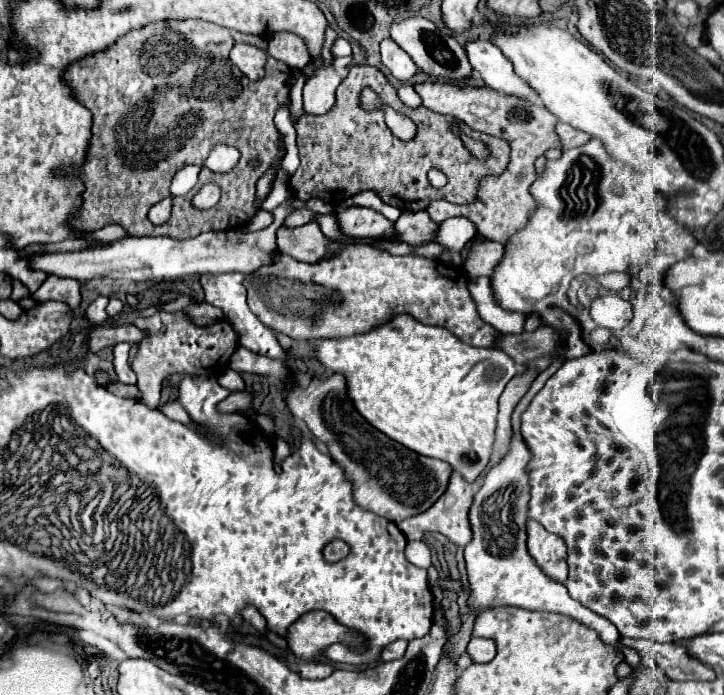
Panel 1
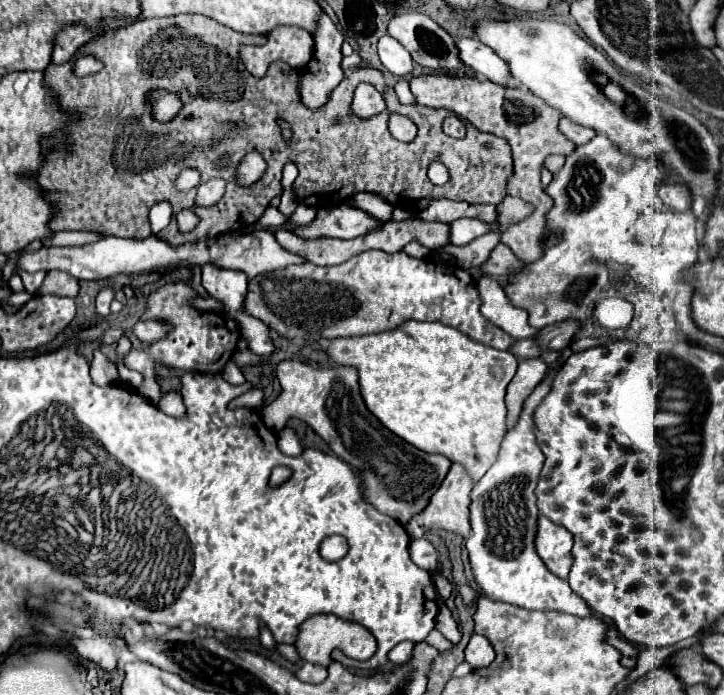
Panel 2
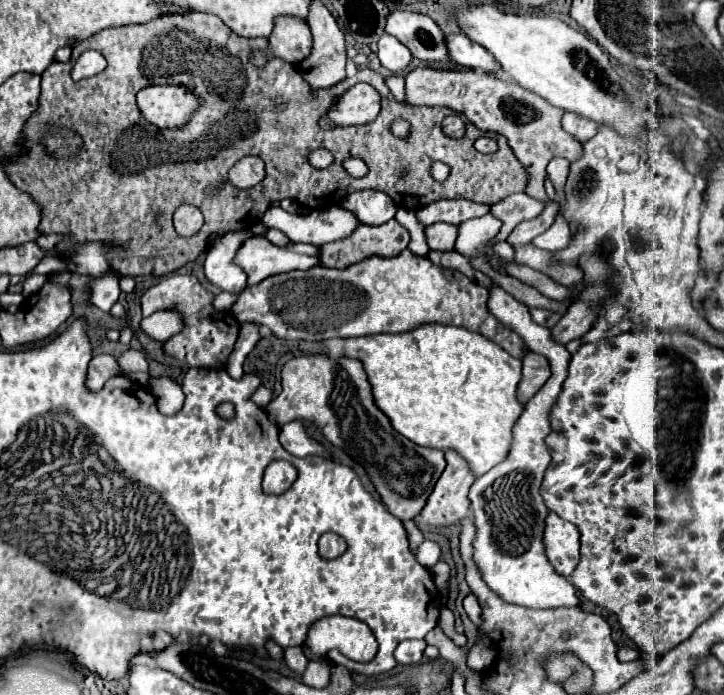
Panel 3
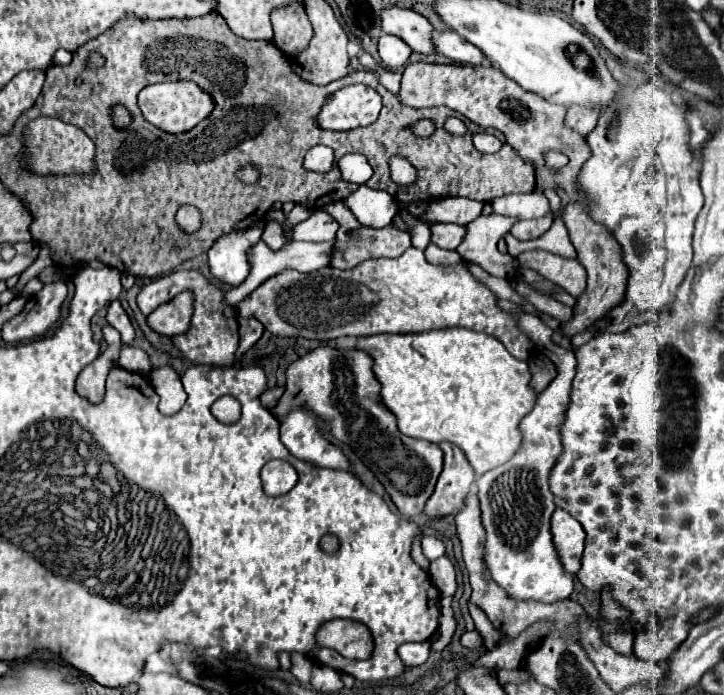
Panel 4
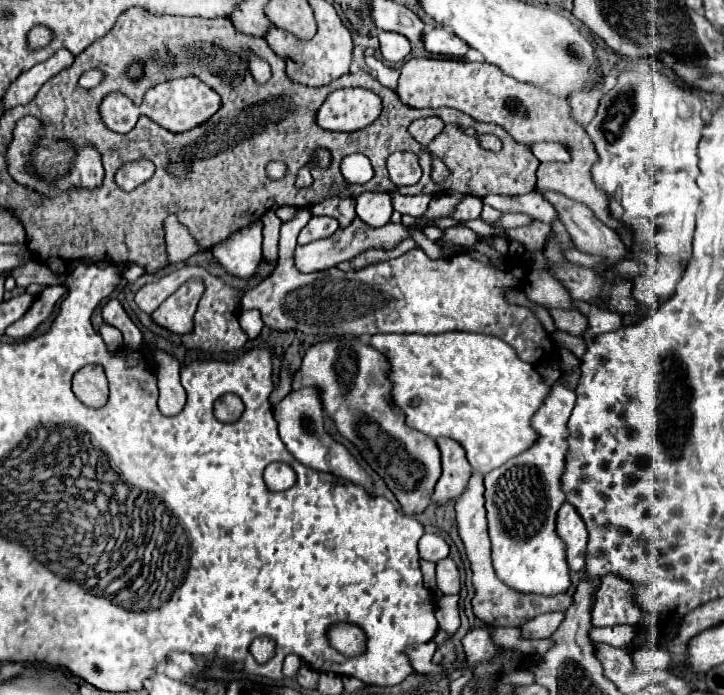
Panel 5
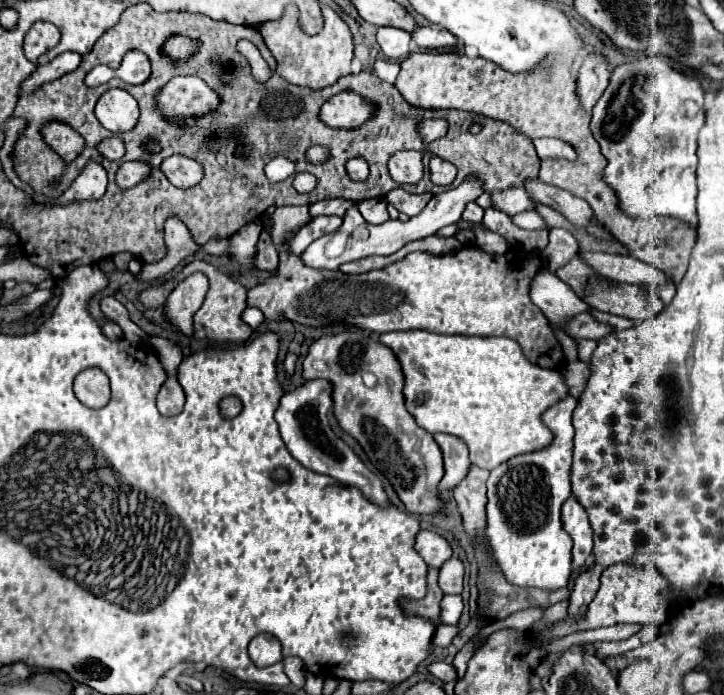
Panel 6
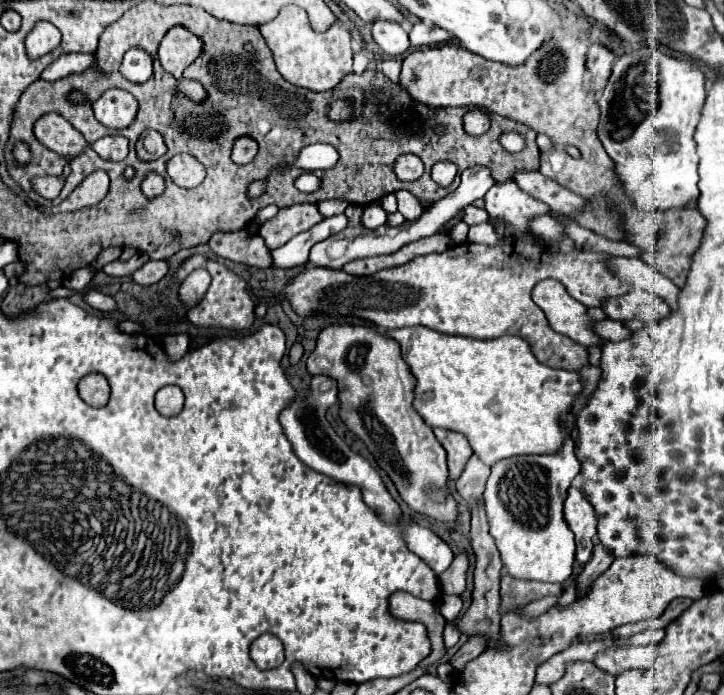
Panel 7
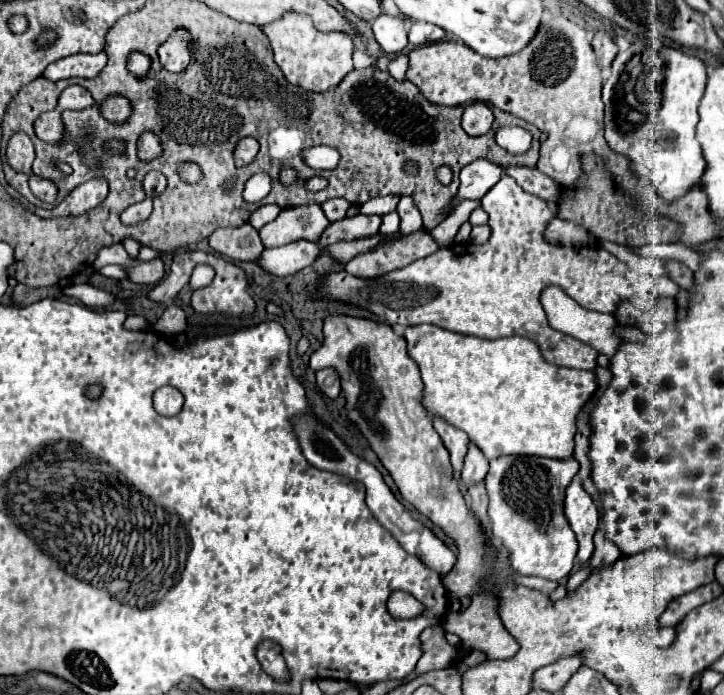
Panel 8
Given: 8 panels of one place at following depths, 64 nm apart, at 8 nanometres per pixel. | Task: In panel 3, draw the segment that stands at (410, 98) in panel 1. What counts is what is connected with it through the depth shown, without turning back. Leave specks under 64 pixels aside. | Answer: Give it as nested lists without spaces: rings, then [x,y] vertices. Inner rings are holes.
[[[392,74],[392,76],[386,76],[384,82],[386,82],[386,86],[390,88],[390,92],[394,94],[394,98],[396,98],[398,102],[402,102],[402,100],[404,100],[404,76]]]

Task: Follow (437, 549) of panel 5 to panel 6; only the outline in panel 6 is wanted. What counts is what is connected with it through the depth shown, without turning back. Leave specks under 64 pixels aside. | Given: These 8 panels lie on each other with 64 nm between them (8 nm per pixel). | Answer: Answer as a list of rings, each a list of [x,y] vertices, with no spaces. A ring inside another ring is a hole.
[[[420,530],[416,534],[414,550],[424,558],[428,566],[437,569],[452,556],[452,549],[447,540],[430,530]]]

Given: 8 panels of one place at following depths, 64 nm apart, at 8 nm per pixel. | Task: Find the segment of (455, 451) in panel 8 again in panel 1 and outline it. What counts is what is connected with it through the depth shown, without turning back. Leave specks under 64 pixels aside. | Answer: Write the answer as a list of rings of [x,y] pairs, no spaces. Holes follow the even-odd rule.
[[[452,472],[450,480],[448,480],[448,488],[446,492],[440,496],[440,500],[436,500],[436,504],[432,504],[432,508],[428,508],[424,514],[418,514],[414,518],[408,518],[404,522],[398,524],[398,528],[406,534],[408,540],[420,540],[424,532],[440,532],[444,534],[450,542],[454,542],[456,546],[466,546],[472,538],[472,530],[470,530],[470,522],[468,522],[468,510],[474,498],[474,490],[472,484],[466,482],[460,472]]]

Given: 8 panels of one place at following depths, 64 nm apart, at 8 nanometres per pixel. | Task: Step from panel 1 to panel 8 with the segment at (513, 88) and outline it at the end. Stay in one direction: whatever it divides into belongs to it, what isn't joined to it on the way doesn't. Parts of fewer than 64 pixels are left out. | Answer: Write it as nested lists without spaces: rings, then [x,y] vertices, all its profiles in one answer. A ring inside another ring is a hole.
[[[414,22],[408,32],[408,40],[412,46],[424,46],[430,42],[438,42],[442,38],[444,38],[444,30],[428,22]]]

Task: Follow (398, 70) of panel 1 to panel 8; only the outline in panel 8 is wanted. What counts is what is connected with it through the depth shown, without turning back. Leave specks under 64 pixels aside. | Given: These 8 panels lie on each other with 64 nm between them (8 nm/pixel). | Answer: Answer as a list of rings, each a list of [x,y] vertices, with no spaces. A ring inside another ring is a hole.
[[[378,16],[372,22],[372,30],[378,44],[388,54],[400,54],[408,46],[408,32],[404,28],[404,18],[400,16]]]

